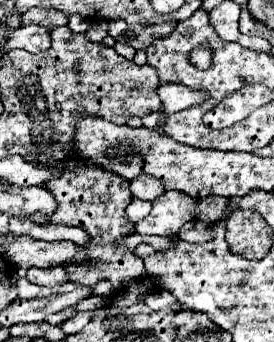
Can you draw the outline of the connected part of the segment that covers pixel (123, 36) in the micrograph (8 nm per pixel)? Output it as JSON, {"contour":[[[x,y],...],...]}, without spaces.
{"contour":[[[112,20],[108,22],[108,34],[120,42],[128,44],[134,50],[146,50],[156,38],[166,36],[170,28],[174,28],[176,22],[164,22],[158,26],[144,26],[144,24],[126,24],[122,20]]]}

